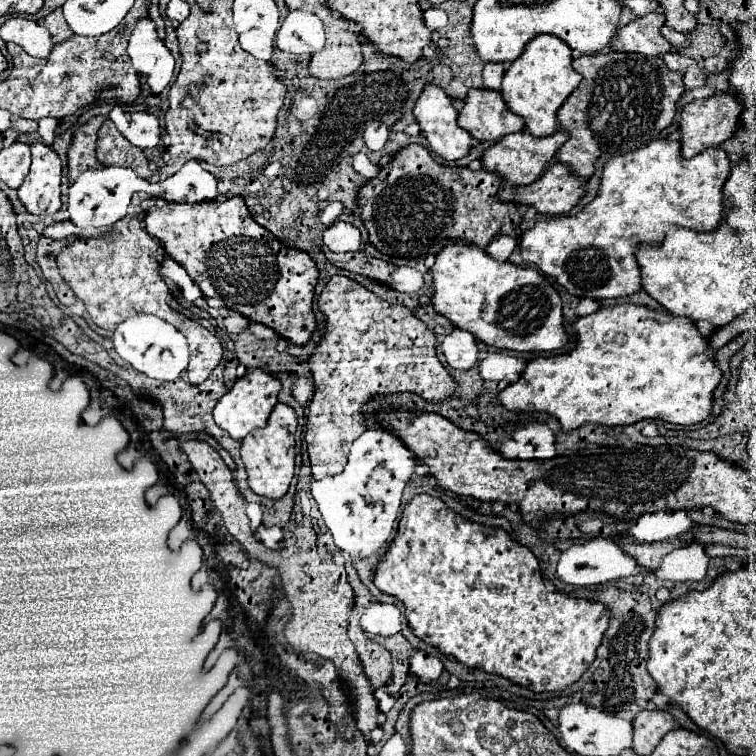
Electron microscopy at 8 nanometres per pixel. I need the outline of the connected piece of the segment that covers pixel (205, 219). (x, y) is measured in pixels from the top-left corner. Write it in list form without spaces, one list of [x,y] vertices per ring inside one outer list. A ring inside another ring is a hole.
[[[241,197],[225,203],[169,203],[163,211],[149,209],[147,233],[161,241],[163,249],[189,273],[201,293],[221,299],[227,309],[235,309],[257,321],[293,345],[307,345],[317,323],[313,315],[313,295],[317,267],[309,253],[285,247],[271,231],[261,227]]]

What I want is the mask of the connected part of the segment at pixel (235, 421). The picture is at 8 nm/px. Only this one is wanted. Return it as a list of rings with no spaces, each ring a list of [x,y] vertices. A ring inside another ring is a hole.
[[[251,369],[245,373],[245,377],[235,381],[235,385],[229,389],[229,393],[225,393],[221,401],[217,401],[213,409],[213,417],[221,429],[225,429],[233,439],[241,441],[253,429],[267,425],[269,413],[277,405],[279,389],[281,389],[281,383],[277,377],[265,373],[263,369]]]

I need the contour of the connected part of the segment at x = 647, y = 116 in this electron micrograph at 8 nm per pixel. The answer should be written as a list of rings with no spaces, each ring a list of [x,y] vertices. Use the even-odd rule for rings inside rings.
[[[619,51],[581,55],[573,59],[573,69],[583,75],[583,81],[557,113],[561,129],[571,135],[557,151],[557,161],[571,165],[583,179],[593,175],[595,161],[603,153],[623,155],[657,139],[673,123],[677,99],[685,91],[683,73],[667,69],[661,57]]]

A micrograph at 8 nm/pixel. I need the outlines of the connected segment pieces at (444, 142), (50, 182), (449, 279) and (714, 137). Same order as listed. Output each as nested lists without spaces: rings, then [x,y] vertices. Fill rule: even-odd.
[[[437,85],[425,87],[425,91],[421,93],[421,97],[419,97],[417,105],[415,105],[415,117],[417,117],[417,123],[421,127],[423,137],[427,137],[427,141],[431,145],[431,151],[435,151],[437,155],[441,155],[447,161],[461,159],[471,149],[471,135],[457,125],[457,115],[459,113],[453,107],[451,97],[447,97],[445,91],[441,87],[437,87]]]
[[[33,143],[31,153],[31,171],[17,189],[19,201],[33,215],[55,213],[61,207],[61,159],[43,143]]]
[[[449,243],[439,255],[435,265],[431,267],[435,295],[433,307],[437,313],[447,317],[455,327],[469,331],[475,339],[483,341],[485,345],[493,345],[499,349],[509,351],[529,351],[529,353],[551,353],[559,351],[567,345],[569,333],[563,327],[563,305],[557,289],[553,283],[543,277],[533,267],[517,267],[511,261],[497,261],[491,259],[481,247],[477,245],[459,245]]]
[[[721,93],[713,95],[707,99],[695,99],[693,103],[685,105],[681,111],[681,153],[683,157],[693,157],[709,147],[717,147],[729,137],[735,135],[737,131],[737,121],[743,115],[745,101],[731,95],[731,93]]]

